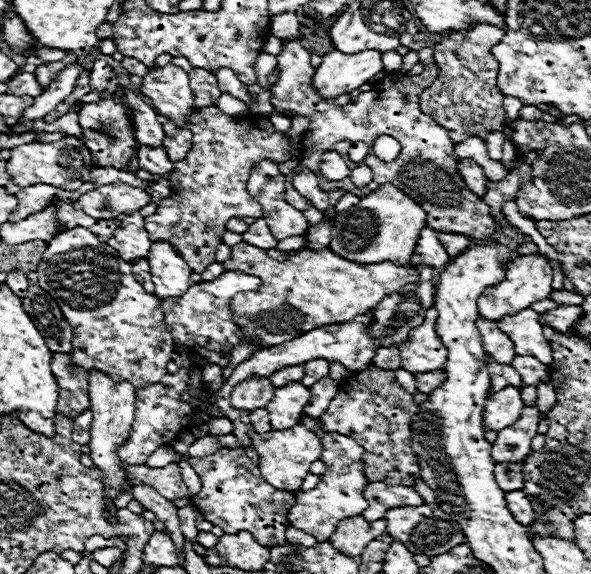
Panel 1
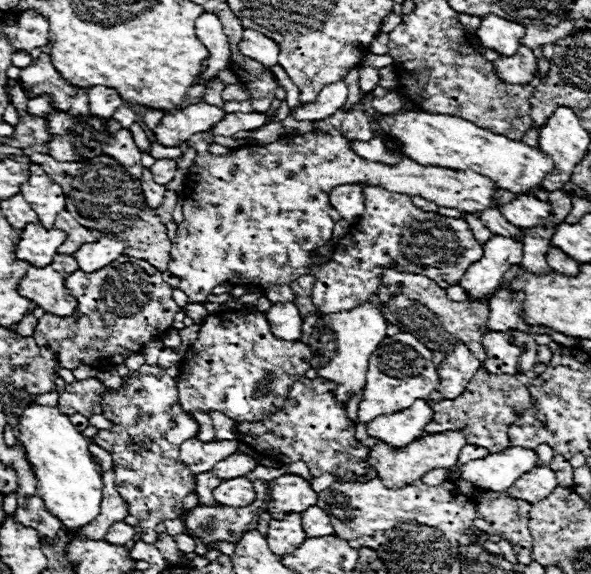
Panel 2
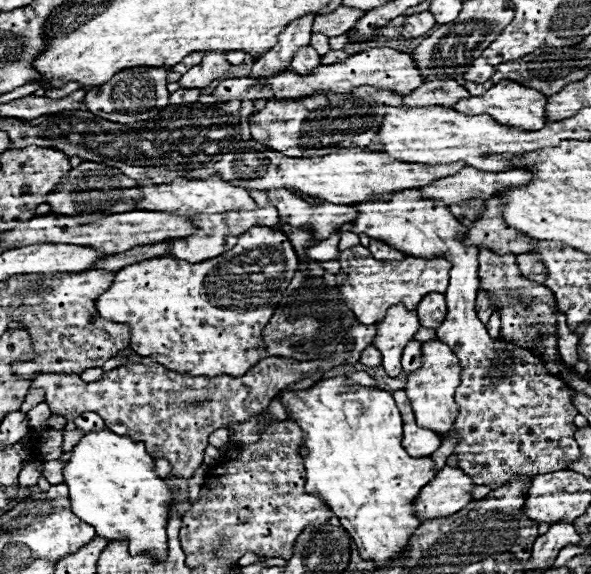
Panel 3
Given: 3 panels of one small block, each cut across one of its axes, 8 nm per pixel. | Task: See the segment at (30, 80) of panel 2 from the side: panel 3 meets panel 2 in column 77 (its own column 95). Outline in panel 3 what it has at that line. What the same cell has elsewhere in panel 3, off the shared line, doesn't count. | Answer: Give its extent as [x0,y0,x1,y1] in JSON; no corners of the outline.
[84,68,168,124]

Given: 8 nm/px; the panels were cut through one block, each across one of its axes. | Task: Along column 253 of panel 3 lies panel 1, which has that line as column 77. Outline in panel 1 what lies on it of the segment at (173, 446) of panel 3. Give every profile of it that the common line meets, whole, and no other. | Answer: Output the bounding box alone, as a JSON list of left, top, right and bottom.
[52,356,90,418]

